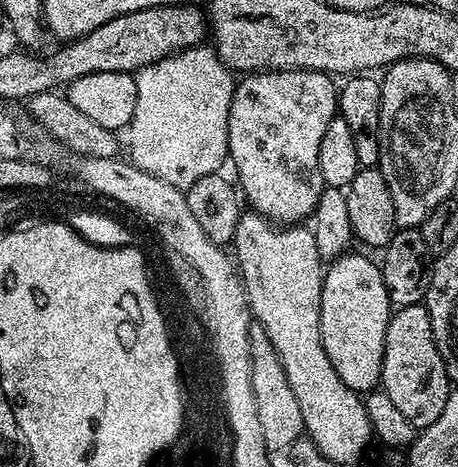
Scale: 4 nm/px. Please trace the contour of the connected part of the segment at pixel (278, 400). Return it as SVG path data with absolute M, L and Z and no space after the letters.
M254 324L248 333L250 340L250 364L252 365L252 387L254 388L254 404L258 404L258 420L262 423L262 436L266 440L269 451L287 451L295 446L304 434L302 412L298 412L298 399L290 388L290 380L286 380L286 372L282 372L282 364L266 336L266 332L258 324Z

